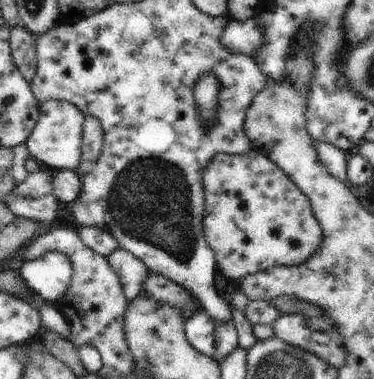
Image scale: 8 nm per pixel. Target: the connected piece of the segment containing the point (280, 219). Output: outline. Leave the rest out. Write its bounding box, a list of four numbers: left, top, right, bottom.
[202,149,322,282]

